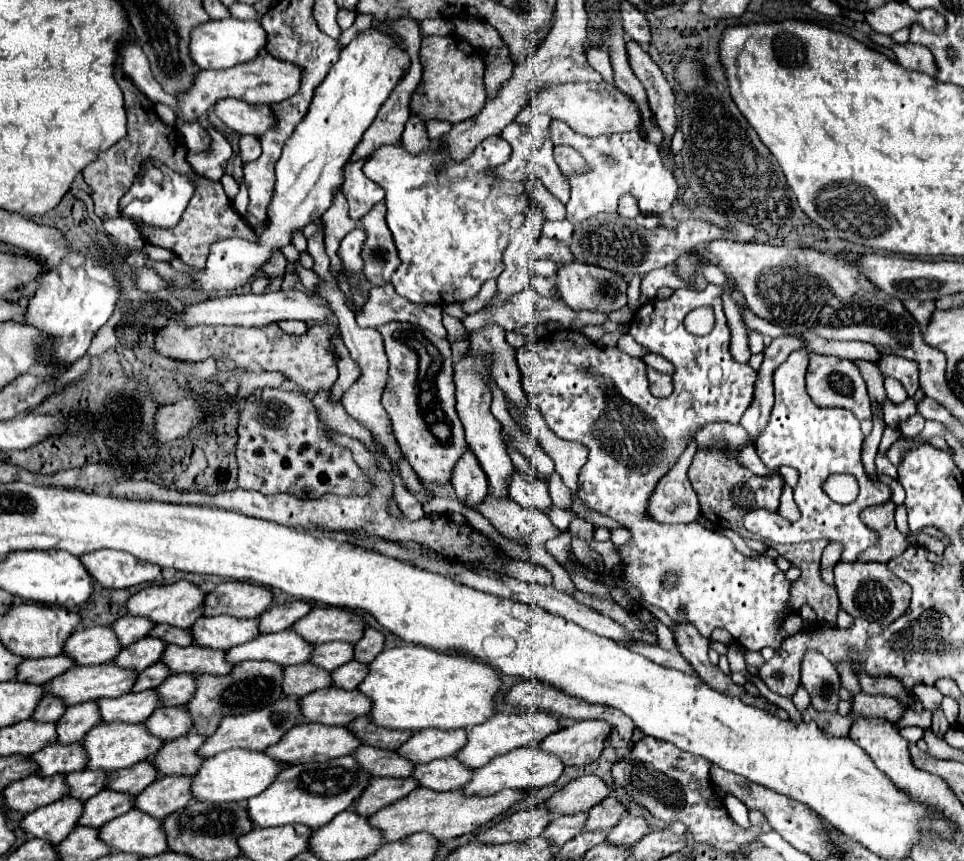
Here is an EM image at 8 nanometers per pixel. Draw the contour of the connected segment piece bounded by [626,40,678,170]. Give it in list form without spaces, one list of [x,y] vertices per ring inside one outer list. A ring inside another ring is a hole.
[[[630,40],[626,44],[626,52],[628,52],[628,62],[632,66],[632,72],[636,74],[636,78],[644,84],[646,92],[648,92],[648,102],[650,108],[654,110],[656,118],[658,118],[658,126],[664,134],[662,140],[662,162],[668,170],[672,170],[670,160],[674,160],[674,156],[670,154],[670,144],[672,144],[672,136],[676,134],[678,128],[678,118],[674,112],[674,94],[670,92],[670,86],[666,84],[660,68],[654,64],[654,60],[648,56],[648,52],[634,40]]]

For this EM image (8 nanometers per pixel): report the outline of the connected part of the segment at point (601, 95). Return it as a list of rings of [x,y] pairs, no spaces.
[[[570,82],[570,84],[556,84],[544,86],[536,92],[530,100],[530,106],[536,114],[548,114],[556,120],[564,120],[574,128],[578,134],[584,136],[600,136],[600,134],[618,134],[642,128],[642,114],[634,98],[620,92],[608,82]]]

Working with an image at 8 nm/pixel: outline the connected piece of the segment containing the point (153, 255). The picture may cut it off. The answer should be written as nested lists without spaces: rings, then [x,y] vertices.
[[[146,244],[144,250],[146,250],[146,254],[150,256],[150,260],[164,260],[164,262],[170,262],[170,258],[174,258],[174,252],[170,252],[170,250],[166,250],[166,248],[160,248],[160,246]]]

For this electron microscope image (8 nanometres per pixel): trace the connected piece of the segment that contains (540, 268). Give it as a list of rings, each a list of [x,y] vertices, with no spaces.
[[[538,260],[537,268],[528,268],[531,273],[531,281],[533,274],[541,274],[548,279],[554,279],[558,271],[558,265],[549,260]]]

